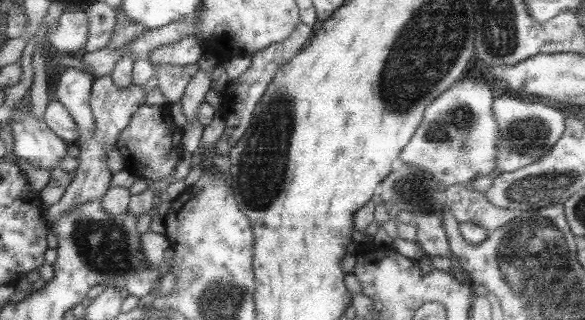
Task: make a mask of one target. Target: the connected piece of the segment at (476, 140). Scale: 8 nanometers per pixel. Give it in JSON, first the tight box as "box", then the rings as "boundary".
{"box":[399,73,499,190],"boundary":[[[466,73],[427,105],[421,125],[417,125],[413,137],[401,148],[399,159],[429,172],[440,186],[457,184],[473,190],[474,179],[496,169],[499,132],[491,111],[493,98],[487,80],[479,74]]]}

